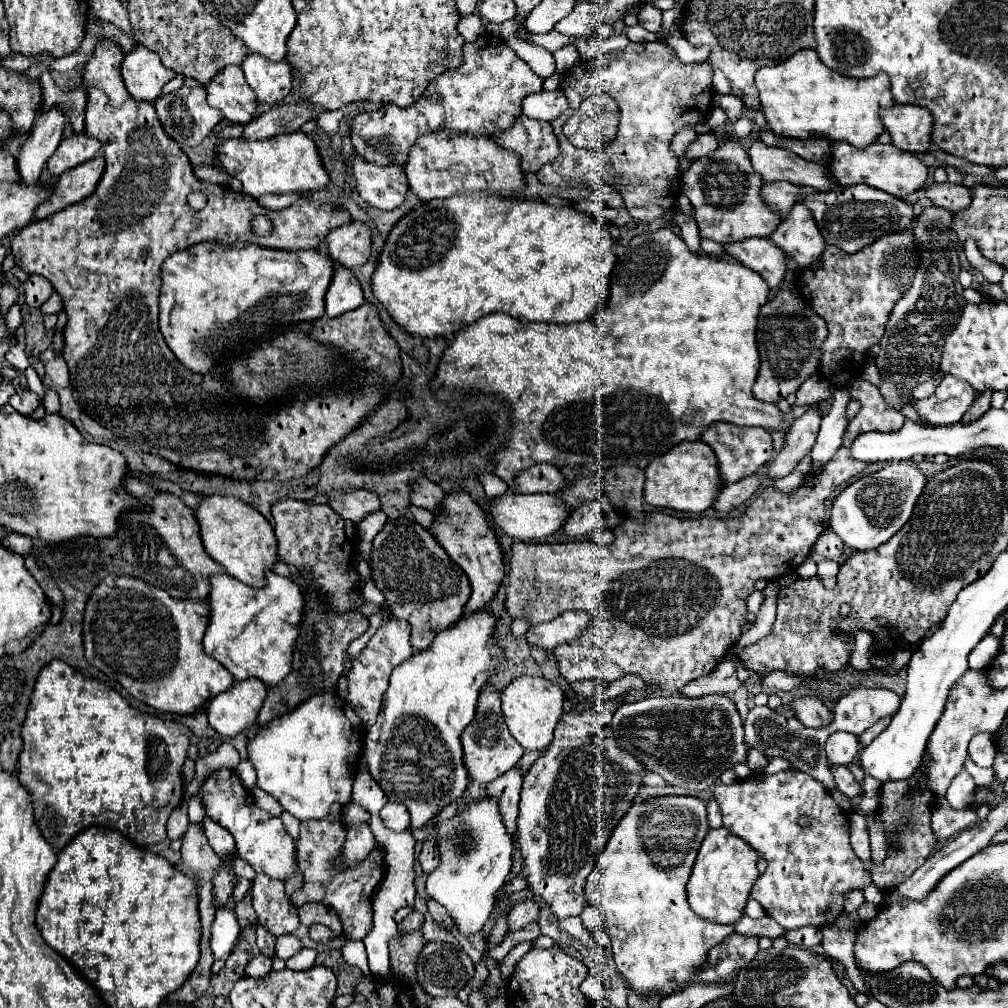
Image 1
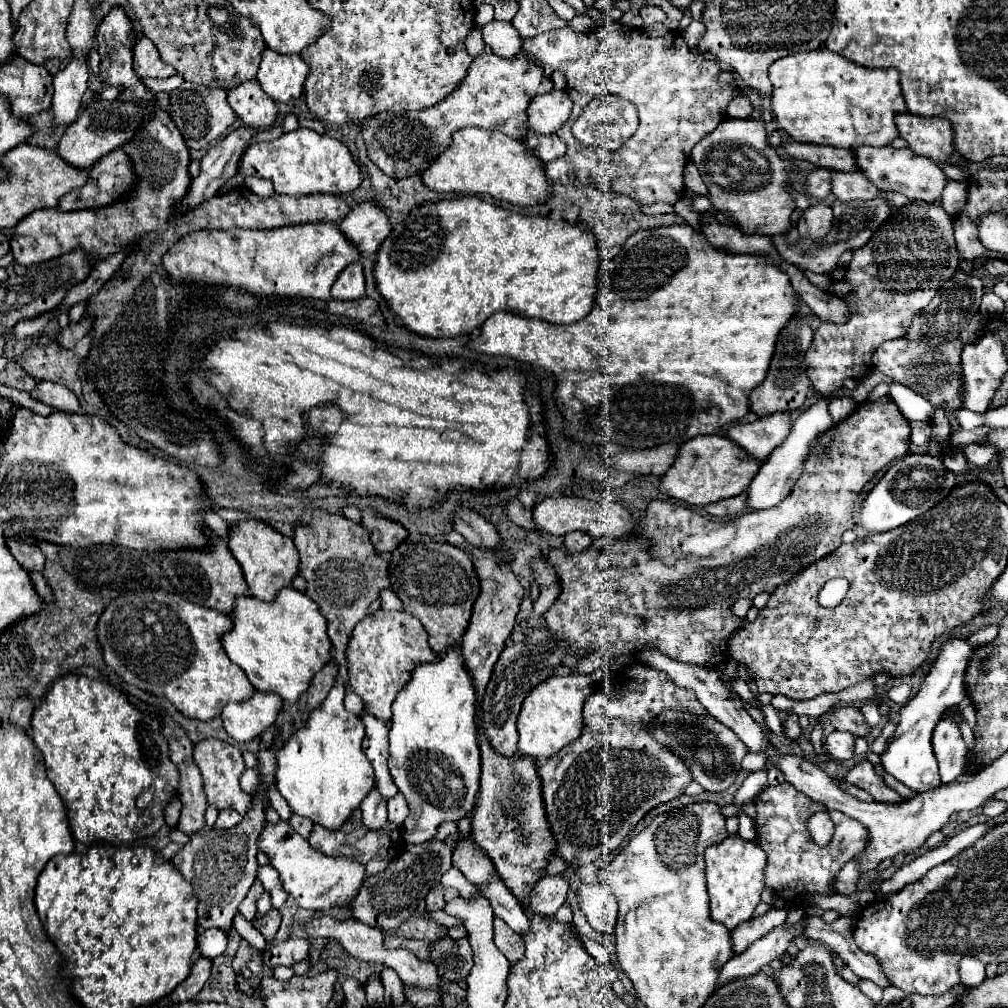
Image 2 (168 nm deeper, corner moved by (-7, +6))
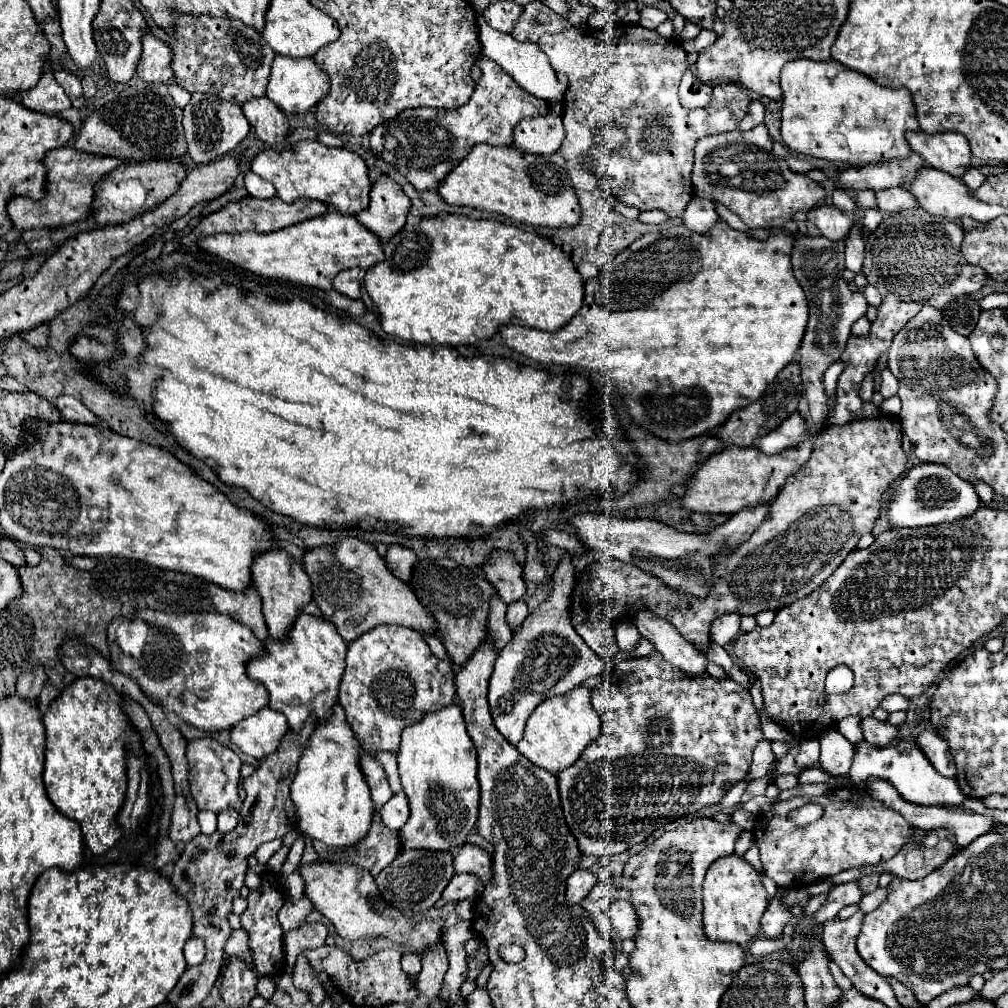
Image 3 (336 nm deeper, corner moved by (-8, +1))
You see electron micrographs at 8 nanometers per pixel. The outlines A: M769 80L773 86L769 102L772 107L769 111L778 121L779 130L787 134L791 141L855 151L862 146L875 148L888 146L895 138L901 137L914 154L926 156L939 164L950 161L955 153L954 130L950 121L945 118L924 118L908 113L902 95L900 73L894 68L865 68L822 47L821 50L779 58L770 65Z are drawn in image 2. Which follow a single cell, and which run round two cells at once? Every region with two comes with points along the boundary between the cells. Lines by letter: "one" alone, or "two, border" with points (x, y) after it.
A: two, border (907, 112), (897, 114), (894, 117), (894, 123), (899, 136)

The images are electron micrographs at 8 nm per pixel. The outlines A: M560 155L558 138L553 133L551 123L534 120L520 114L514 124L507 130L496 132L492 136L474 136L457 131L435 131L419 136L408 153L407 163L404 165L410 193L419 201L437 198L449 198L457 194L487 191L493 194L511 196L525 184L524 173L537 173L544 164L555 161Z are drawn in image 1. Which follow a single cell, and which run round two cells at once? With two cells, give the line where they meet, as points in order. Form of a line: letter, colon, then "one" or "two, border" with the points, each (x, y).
A: two, border (492, 136), (502, 147), (514, 151), (519, 156), (520, 167), (524, 172)

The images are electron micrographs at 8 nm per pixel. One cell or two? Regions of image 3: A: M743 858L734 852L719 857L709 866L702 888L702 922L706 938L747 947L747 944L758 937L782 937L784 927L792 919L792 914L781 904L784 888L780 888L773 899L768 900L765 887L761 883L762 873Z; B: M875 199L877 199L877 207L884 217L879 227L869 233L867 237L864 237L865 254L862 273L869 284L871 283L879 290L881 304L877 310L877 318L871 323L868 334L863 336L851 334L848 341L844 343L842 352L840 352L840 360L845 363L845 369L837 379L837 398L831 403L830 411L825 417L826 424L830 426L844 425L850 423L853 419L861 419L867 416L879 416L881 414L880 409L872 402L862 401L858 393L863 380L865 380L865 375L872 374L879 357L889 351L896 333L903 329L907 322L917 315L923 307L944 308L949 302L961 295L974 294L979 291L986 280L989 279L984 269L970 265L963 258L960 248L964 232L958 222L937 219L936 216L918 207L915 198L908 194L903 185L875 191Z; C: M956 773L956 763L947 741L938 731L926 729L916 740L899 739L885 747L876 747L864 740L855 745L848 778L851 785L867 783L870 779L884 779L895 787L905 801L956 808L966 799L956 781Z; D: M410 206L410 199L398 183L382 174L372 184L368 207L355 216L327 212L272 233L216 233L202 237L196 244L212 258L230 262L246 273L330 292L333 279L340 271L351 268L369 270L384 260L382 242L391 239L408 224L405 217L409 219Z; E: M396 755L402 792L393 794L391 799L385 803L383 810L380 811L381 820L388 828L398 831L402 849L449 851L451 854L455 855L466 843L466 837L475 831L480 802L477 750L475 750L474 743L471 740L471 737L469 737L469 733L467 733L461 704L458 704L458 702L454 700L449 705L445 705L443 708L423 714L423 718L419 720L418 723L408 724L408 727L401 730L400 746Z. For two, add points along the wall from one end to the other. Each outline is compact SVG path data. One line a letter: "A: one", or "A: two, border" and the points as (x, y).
A: two, border (768, 900), (759, 920), (759, 936)
B: two, border (917, 206), (901, 210), (897, 213), (883, 214)
C: two, border (916, 740), (922, 752), (944, 776), (955, 778)
D: two, border (355, 216), (354, 218), (381, 242)
E: two, border (401, 792), (407, 799), (409, 816), (398, 832)

